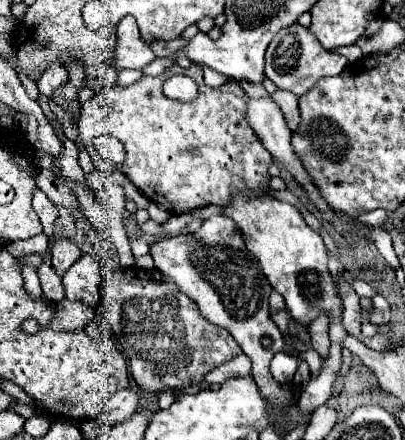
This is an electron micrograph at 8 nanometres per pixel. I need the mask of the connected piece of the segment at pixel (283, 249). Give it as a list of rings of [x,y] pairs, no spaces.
[[[238,195],[232,205],[224,209],[224,215],[236,221],[238,229],[242,231],[242,237],[246,241],[248,251],[260,261],[262,271],[272,285],[274,291],[278,291],[290,315],[294,321],[302,325],[310,325],[316,317],[326,313],[330,317],[330,365],[322,367],[322,373],[316,379],[310,379],[308,387],[302,391],[298,407],[304,415],[314,413],[314,409],[330,399],[330,389],[334,385],[334,379],[340,375],[340,343],[346,337],[346,329],[342,325],[342,299],[336,291],[336,285],[332,281],[330,269],[328,269],[328,255],[326,247],[322,243],[322,237],[306,225],[298,209],[290,203],[282,203],[270,195]]]

